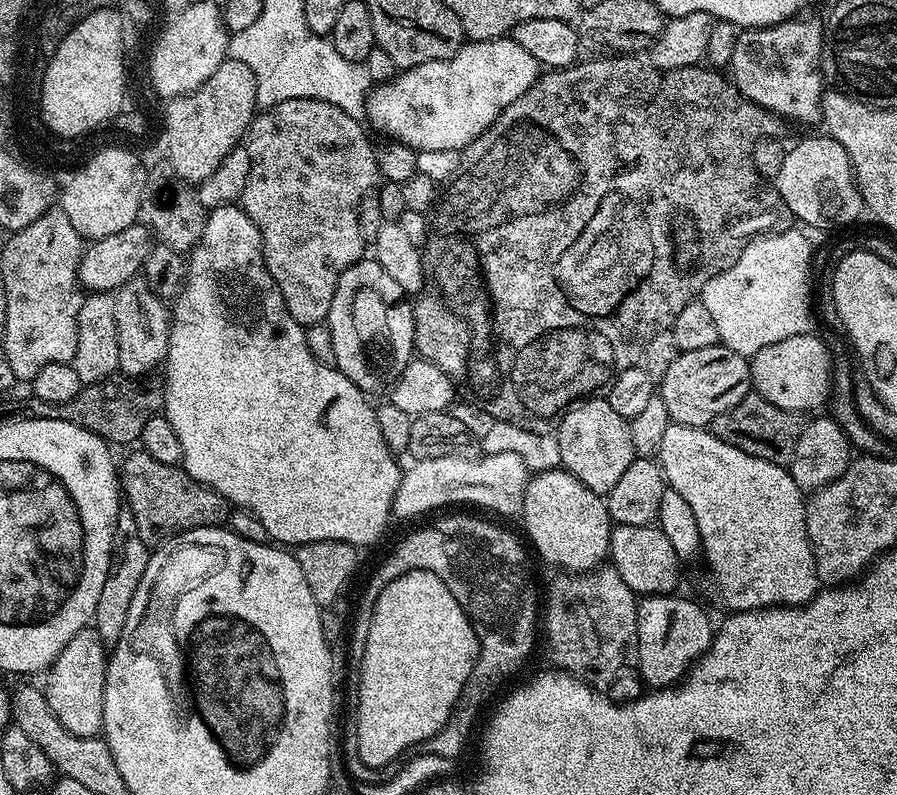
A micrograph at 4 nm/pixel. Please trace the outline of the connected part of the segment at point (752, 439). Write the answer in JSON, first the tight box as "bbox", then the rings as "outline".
{"bbox":[710,394,805,466],"outline":[[[749,394],[742,398],[742,402],[738,402],[738,406],[722,410],[722,414],[712,420],[710,431],[722,442],[746,454],[754,454],[754,458],[766,458],[766,462],[787,466],[794,458],[794,446],[798,446],[798,438],[802,438],[805,423],[801,413],[782,410],[782,406],[766,402],[766,398]]]}

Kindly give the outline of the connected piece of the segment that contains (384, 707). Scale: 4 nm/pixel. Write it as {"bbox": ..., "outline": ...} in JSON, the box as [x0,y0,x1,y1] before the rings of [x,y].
{"bbox":[356,570,480,769],"outline":[[[410,570],[402,578],[394,578],[378,594],[374,614],[370,618],[370,634],[366,634],[366,650],[358,661],[360,685],[356,688],[356,749],[365,769],[384,768],[391,760],[399,761],[407,748],[423,745],[446,726],[466,678],[474,670],[480,639],[472,629],[468,616],[458,606],[454,594],[446,590],[446,582],[438,574],[426,570]]]}

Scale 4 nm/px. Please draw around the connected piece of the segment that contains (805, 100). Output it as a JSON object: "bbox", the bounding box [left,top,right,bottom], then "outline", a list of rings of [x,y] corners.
{"bbox":[730,14,826,124],"outline":[[[801,14],[793,16],[791,20],[783,20],[777,24],[771,24],[765,28],[749,28],[741,31],[736,37],[736,45],[734,46],[734,54],[732,55],[732,63],[730,65],[730,79],[740,93],[746,97],[750,102],[754,102],[758,106],[762,106],[767,112],[773,112],[774,115],[779,116],[781,120],[788,122],[793,120],[796,124],[816,124],[821,123],[820,119],[820,102],[824,97],[826,91],[826,81],[822,75],[822,69],[820,67],[820,55],[824,49],[824,33],[826,31],[825,25],[820,24],[814,17],[808,16],[812,14]]]}

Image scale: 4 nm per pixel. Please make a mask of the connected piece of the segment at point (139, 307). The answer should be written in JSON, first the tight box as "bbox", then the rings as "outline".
{"bbox":[114,278,170,378],"outline":[[[143,278],[126,281],[115,293],[114,322],[118,326],[119,371],[128,378],[144,378],[161,367],[168,355],[170,308]]]}

